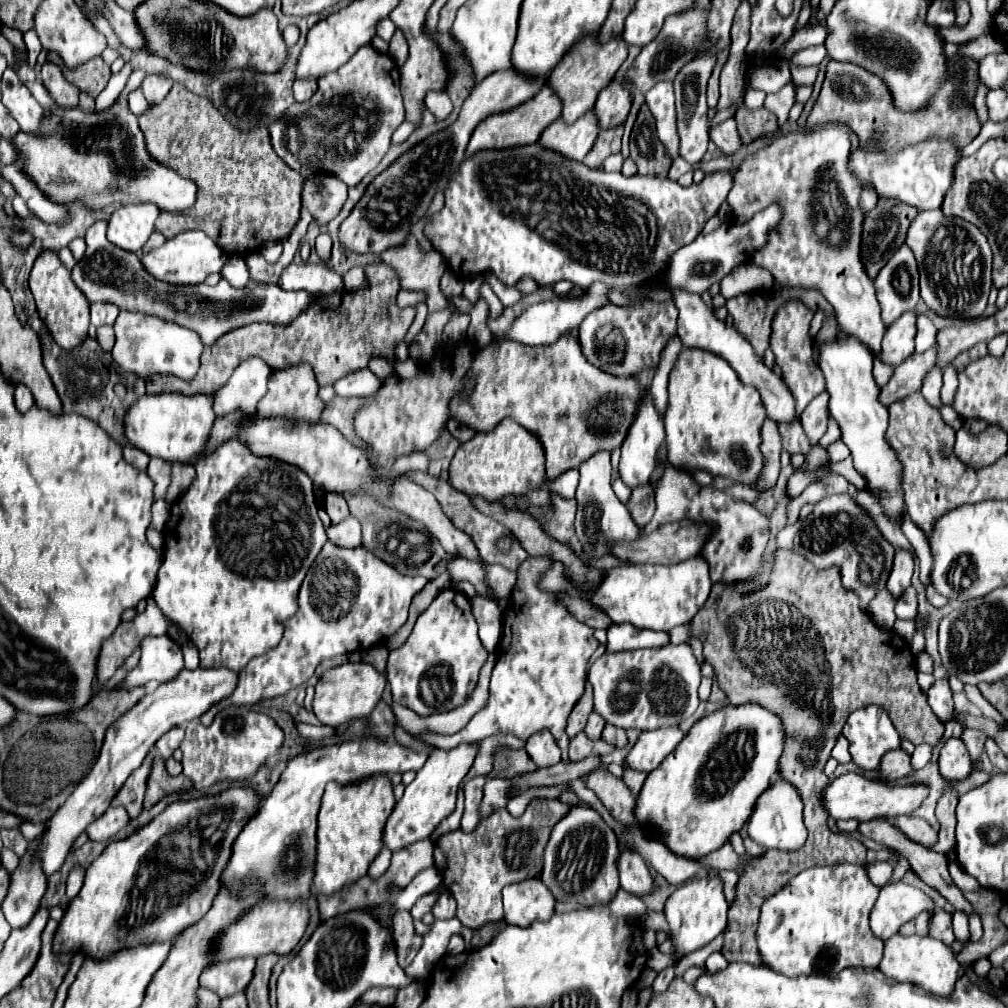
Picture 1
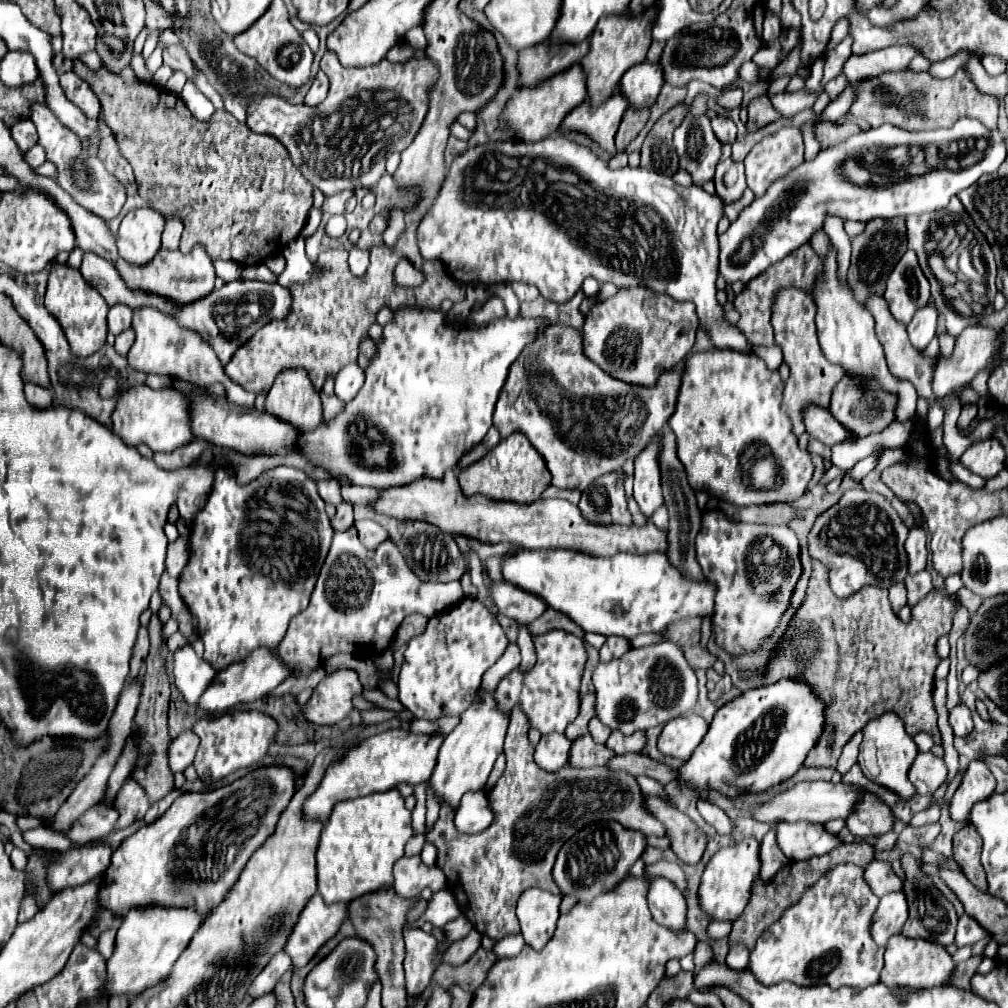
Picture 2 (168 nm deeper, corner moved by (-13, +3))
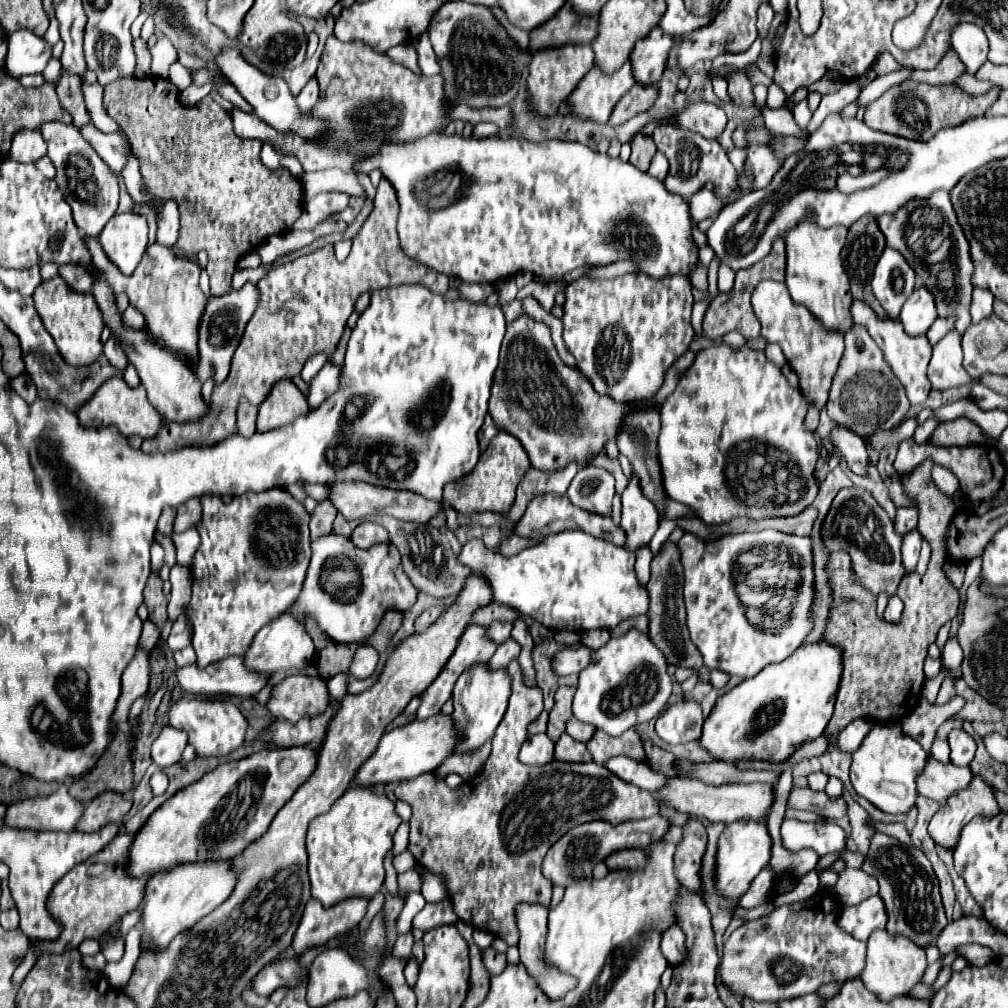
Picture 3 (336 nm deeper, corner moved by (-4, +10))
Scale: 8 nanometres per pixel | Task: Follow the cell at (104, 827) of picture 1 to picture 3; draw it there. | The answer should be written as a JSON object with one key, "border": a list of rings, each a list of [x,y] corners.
{"border":[[[61,785],[49,797],[25,799],[11,803],[7,807],[5,823],[15,829],[33,829],[33,831],[73,831],[77,821],[83,817],[85,805],[69,797],[65,785]]]}

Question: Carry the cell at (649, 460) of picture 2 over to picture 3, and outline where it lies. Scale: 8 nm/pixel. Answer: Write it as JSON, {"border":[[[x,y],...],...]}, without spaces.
{"border":[[[629,477],[627,489],[621,495],[623,501],[623,519],[621,527],[627,533],[627,543],[625,547],[635,551],[637,547],[645,545],[651,541],[653,533],[659,527],[657,519],[657,509],[655,505],[641,493],[641,485],[637,477]]]}

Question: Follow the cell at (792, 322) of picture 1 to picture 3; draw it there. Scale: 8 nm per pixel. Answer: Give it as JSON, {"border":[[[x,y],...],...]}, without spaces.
{"border":[[[761,281],[753,291],[753,311],[763,327],[761,337],[767,343],[777,343],[783,349],[787,363],[799,377],[799,391],[805,395],[805,405],[815,405],[823,409],[827,403],[827,393],[831,387],[831,379],[837,371],[839,359],[843,355],[843,335],[827,331],[807,307],[793,303],[787,285],[779,281]]]}

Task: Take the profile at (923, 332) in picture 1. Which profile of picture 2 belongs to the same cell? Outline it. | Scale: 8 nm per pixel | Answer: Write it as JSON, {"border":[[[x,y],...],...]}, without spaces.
{"border":[[[942,334],[942,336],[938,336],[938,340],[940,340],[940,354],[942,354],[944,358],[950,358],[952,352],[954,352],[956,338],[950,336],[950,334]]]}

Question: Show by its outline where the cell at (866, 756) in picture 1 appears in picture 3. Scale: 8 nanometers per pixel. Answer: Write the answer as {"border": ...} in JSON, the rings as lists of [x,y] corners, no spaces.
{"border":[[[877,723],[857,751],[853,751],[851,783],[855,791],[885,813],[905,813],[915,803],[915,775],[921,771],[927,753],[907,737],[897,723]]]}

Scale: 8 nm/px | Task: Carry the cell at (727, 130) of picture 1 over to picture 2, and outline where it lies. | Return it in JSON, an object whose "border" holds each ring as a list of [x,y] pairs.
{"border":[[[718,116],[712,120],[712,130],[716,134],[716,138],[722,142],[722,144],[732,144],[736,140],[736,124],[726,118],[726,116]]]}

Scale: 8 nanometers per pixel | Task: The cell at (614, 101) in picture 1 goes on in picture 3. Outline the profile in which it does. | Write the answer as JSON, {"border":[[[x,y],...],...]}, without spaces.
{"border":[[[657,27],[645,39],[637,41],[629,59],[635,83],[655,85],[663,75],[669,51],[671,51],[671,35],[661,33],[661,29]]]}

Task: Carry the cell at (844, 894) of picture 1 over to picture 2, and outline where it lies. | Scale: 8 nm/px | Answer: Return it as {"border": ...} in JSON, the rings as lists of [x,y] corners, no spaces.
{"border":[[[842,864],[830,870],[826,876],[822,876],[812,890],[804,892],[802,900],[796,906],[786,910],[786,914],[778,920],[778,924],[772,924],[758,938],[754,950],[750,952],[750,962],[746,968],[764,986],[772,986],[778,982],[792,982],[798,986],[828,984],[830,988],[872,986],[878,982],[882,970],[882,952],[884,952],[874,944],[874,940],[870,940],[870,916],[876,906],[878,898],[870,894],[870,888],[866,888],[864,870],[854,868],[854,864],[846,866]]]}

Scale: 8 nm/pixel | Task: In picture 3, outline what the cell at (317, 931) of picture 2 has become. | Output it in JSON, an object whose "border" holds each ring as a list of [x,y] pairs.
{"border":[[[365,897],[345,899],[333,907],[323,907],[319,901],[311,899],[309,905],[305,905],[305,913],[293,937],[291,949],[297,955],[301,955],[309,947],[325,945],[331,937],[357,927],[365,911],[367,911]]]}

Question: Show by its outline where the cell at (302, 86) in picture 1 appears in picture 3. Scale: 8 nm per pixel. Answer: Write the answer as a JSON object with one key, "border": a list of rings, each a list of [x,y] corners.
{"border":[[[311,77],[311,79],[309,79],[309,83],[301,89],[301,93],[299,93],[295,99],[297,99],[299,109],[301,109],[301,111],[305,111],[305,109],[309,109],[309,107],[313,107],[313,105],[315,105],[317,97],[319,97],[319,85],[317,85],[315,77]]]}

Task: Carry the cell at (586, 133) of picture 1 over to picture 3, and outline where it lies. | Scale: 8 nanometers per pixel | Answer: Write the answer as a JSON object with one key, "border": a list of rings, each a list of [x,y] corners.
{"border":[[[625,63],[617,73],[605,75],[599,67],[593,67],[577,85],[567,101],[573,101],[573,113],[579,119],[607,123],[617,101],[633,87],[631,65]]]}

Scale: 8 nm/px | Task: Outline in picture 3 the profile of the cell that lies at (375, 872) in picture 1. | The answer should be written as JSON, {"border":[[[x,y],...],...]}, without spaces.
{"border":[[[409,851],[399,853],[397,857],[393,857],[393,867],[395,867],[397,873],[409,871],[409,869],[413,869],[413,865],[415,865],[415,857],[413,857]]]}

